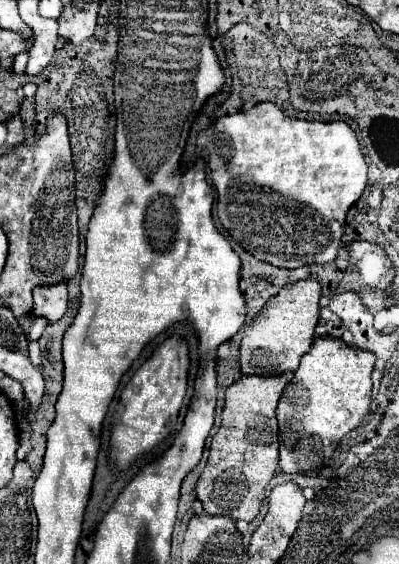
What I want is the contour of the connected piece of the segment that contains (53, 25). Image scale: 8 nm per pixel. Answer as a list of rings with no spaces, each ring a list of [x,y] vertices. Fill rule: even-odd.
[[[47,19],[47,25],[43,25],[43,33],[35,33],[35,43],[29,51],[31,57],[29,57],[29,63],[25,69],[27,75],[37,75],[51,63],[55,43],[59,39],[57,31],[59,31],[57,19]]]

